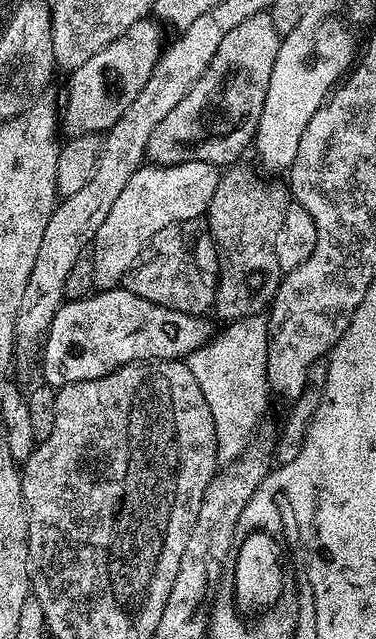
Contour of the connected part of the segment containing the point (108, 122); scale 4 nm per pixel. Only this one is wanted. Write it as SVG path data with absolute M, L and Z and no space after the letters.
M152 19L134 23L134 27L130 27L122 36L102 47L98 55L86 59L82 67L71 70L68 98L58 117L59 128L63 132L65 129L69 138L81 137L87 133L103 134L120 118L122 111L134 103L138 91L146 87L146 79L150 79L154 67L160 61L162 44L160 45L159 27L161 28Z

